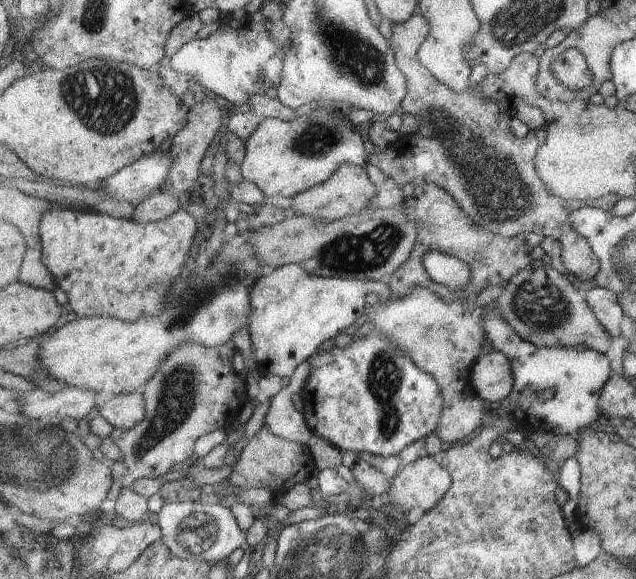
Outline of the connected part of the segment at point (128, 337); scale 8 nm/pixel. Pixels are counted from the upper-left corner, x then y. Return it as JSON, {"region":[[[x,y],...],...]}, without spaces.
{"region":[[[245,235],[237,236],[228,244],[223,243],[212,264],[192,272],[188,290],[182,296],[180,304],[174,308],[166,308],[162,316],[142,316],[138,322],[121,322],[112,316],[75,318],[40,339],[38,358],[42,362],[42,368],[58,383],[66,382],[80,390],[93,390],[105,397],[136,392],[140,386],[145,386],[154,378],[164,360],[184,342],[200,342],[206,348],[218,348],[233,340],[234,334],[249,324],[250,292],[256,286],[256,280],[276,269],[260,264],[260,260],[256,258],[256,248],[245,241]]]}

